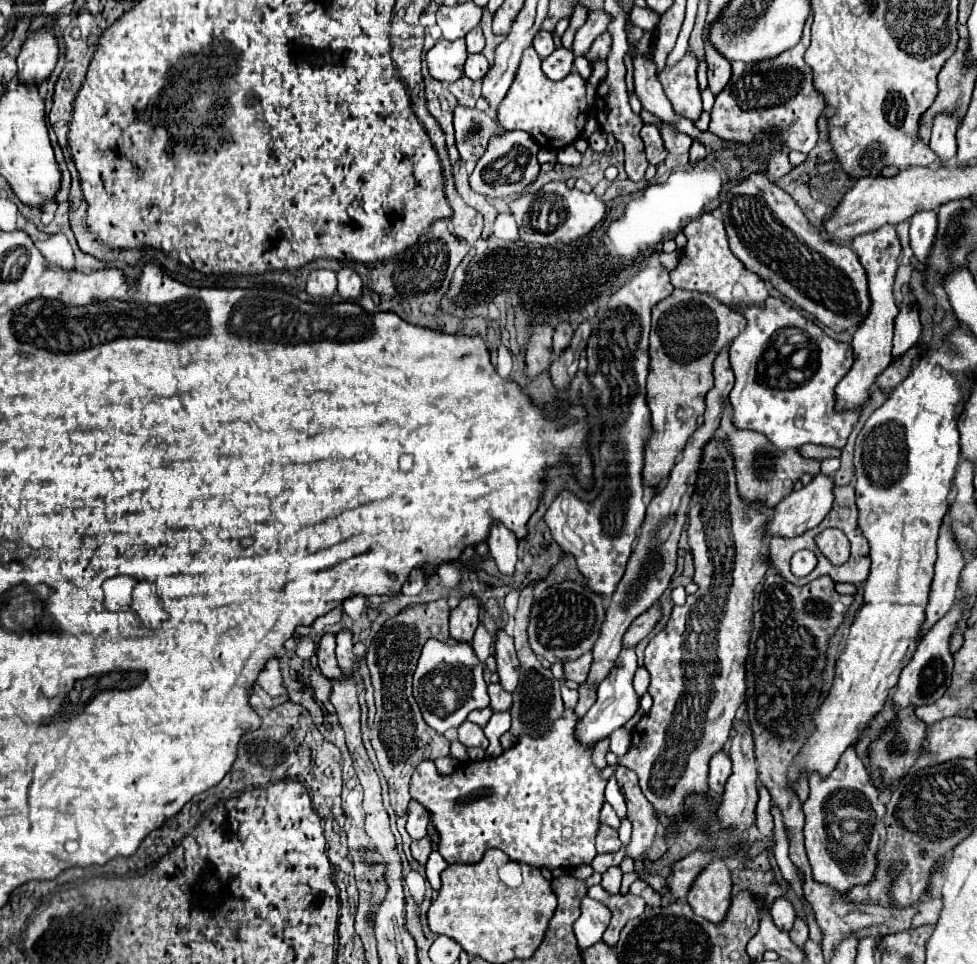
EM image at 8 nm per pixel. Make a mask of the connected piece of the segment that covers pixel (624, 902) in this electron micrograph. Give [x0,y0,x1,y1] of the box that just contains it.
[587,884,645,946]

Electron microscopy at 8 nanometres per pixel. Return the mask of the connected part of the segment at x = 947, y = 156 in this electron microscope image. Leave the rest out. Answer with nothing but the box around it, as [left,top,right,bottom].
[929,114,959,164]

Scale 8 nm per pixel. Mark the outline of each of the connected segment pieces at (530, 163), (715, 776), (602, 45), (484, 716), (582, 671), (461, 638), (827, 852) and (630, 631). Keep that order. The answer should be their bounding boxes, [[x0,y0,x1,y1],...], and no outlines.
[[469,130,539,198],[709,750,731,794],[585,32,611,64],[469,707,493,726],[563,652,593,684],[449,596,481,642],[803,746,885,894],[623,604,661,648]]

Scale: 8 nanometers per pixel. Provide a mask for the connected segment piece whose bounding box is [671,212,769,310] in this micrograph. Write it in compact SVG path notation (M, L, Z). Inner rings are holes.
M707 212L707 214L701 214L699 218L691 220L685 228L689 228L685 232L687 246L681 252L679 266L671 272L671 284L679 290L705 292L705 294L717 298L721 304L725 304L731 310L739 310L745 306L761 308L765 304L765 300L769 298L766 285L757 274L749 272L733 256L723 222L719 218L715 218L711 212Z

